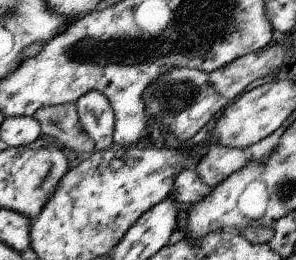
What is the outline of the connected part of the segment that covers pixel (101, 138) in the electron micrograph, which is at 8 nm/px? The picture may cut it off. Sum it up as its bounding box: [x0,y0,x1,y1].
[75,90,115,151]

